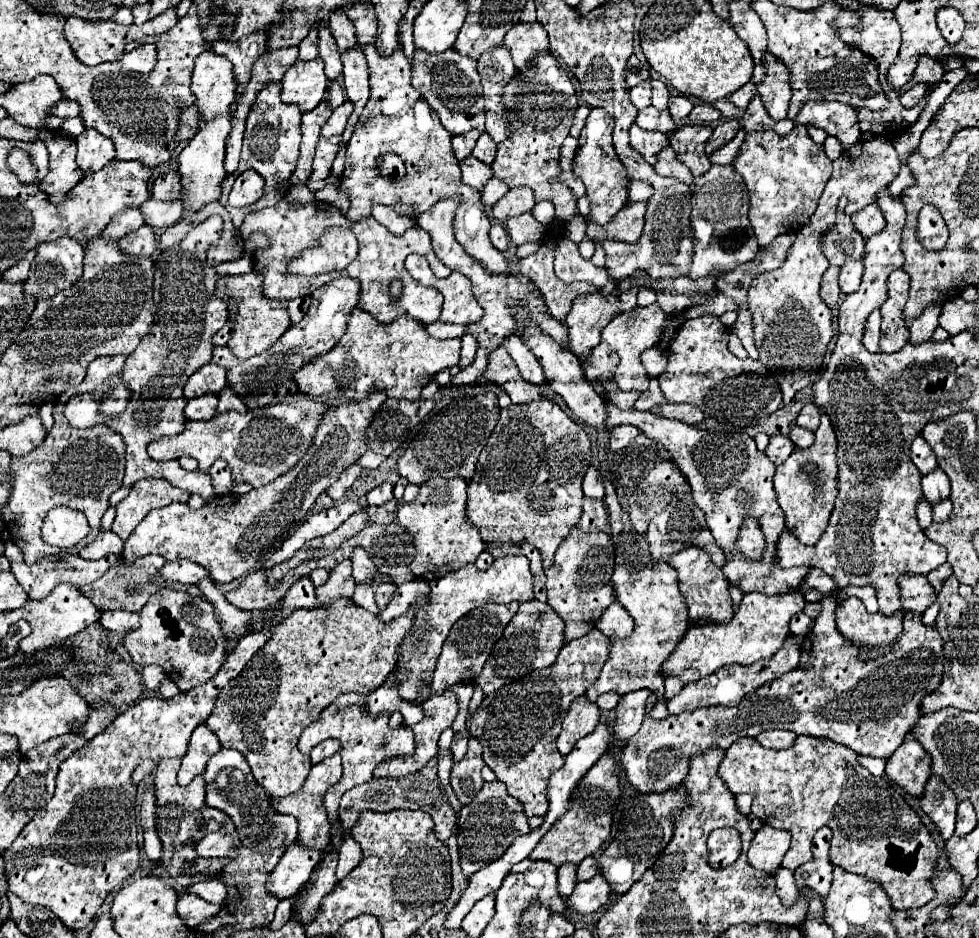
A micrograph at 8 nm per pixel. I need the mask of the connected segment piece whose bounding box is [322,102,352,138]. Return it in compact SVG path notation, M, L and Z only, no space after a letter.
M344 102L342 106L338 106L332 116L328 118L328 122L322 128L322 136L330 138L330 136L342 136L344 128L346 128L346 120L352 114L352 102Z

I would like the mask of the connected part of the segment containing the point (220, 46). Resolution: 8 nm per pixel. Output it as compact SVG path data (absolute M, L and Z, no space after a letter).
M252 32L240 40L216 40L212 50L220 56L226 56L234 64L234 78L238 84L246 86L250 80L252 64L266 52L266 32Z

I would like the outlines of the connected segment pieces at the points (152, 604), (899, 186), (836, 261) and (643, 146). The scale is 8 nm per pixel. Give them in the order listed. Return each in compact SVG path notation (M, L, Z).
M170 588L150 596L148 604L140 610L140 628L124 636L124 648L138 666L162 666L180 692L188 692L210 680L226 658L226 638L220 632L212 604L200 596L188 596L186 592L176 592Z
M904 162L902 168L900 168L900 172L898 172L898 176L896 176L896 180L888 188L890 188L890 192L902 192L904 188L908 188L912 184L914 184L914 178L912 178L910 166L908 166L908 162Z
M840 200L840 212L836 218L836 228L828 230L822 240L822 250L832 266L844 266L848 260L858 260L864 256L864 238L852 228L850 216L844 216L842 210L846 200Z
M634 124L630 130L630 144L644 156L644 160L648 160L654 166L656 154L668 146L668 136L664 136L662 132L644 132Z

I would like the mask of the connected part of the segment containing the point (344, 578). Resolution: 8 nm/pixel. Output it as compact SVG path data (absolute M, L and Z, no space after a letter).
M350 560L340 562L330 572L328 582L316 590L316 598L318 598L320 606L330 604L336 598L352 598L352 594L354 594L354 580L352 580L352 562Z

